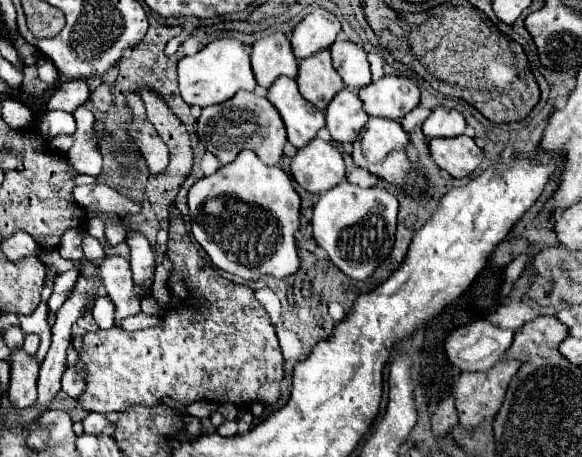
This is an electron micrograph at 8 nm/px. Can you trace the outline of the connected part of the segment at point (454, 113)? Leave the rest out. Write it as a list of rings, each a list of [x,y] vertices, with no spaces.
[[[438,106],[424,122],[422,132],[426,138],[454,138],[462,136],[464,128],[466,128],[464,116],[458,110],[448,110]]]

